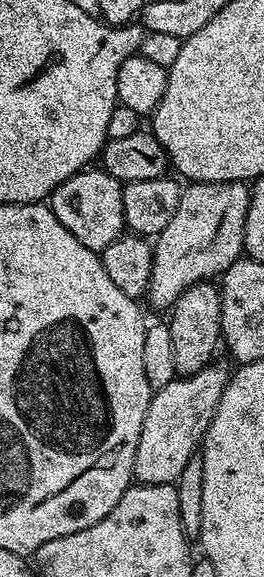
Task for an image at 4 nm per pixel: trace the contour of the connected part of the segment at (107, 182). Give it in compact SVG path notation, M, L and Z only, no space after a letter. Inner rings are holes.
M91 171L78 172L61 182L61 186L51 191L49 206L57 222L61 222L61 226L65 226L65 230L69 230L69 234L73 234L77 242L81 242L81 246L89 246L89 250L101 254L105 246L109 246L109 242L117 242L117 238L125 232L121 206L123 185L108 172Z

